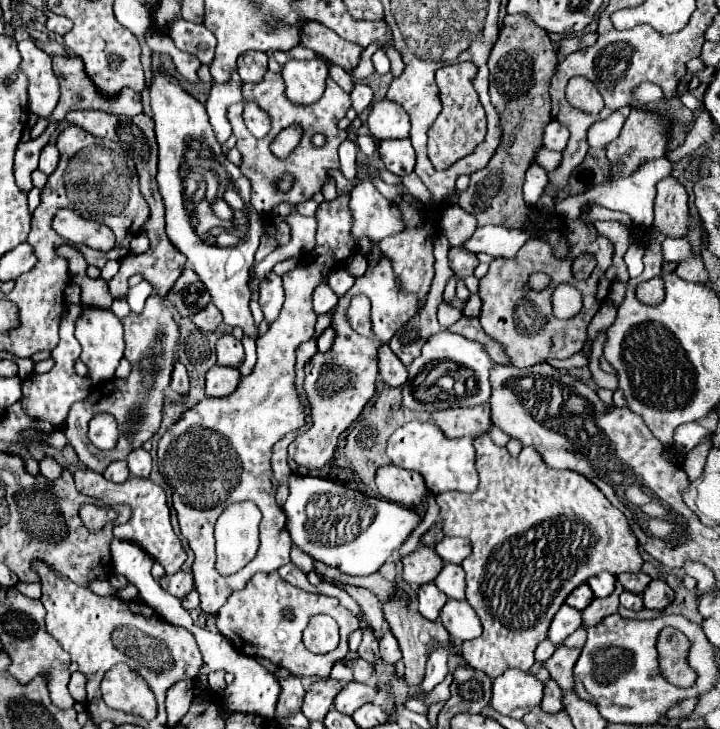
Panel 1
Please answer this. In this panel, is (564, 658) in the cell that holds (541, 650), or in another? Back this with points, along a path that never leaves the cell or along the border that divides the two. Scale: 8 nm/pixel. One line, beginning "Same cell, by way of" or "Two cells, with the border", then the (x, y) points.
Two cells, with the border (543, 664), (546, 661), (548, 661), (550, 657), (552, 657), (554, 651), (556, 650), (556, 646)

